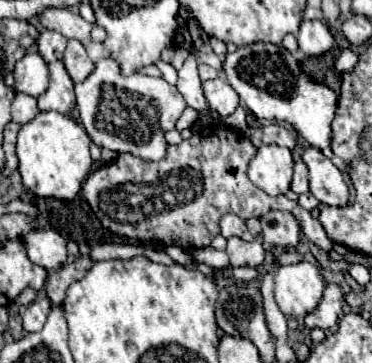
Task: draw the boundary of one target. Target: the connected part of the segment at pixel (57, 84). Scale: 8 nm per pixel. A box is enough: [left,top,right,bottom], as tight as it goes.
[39,61,75,115]

